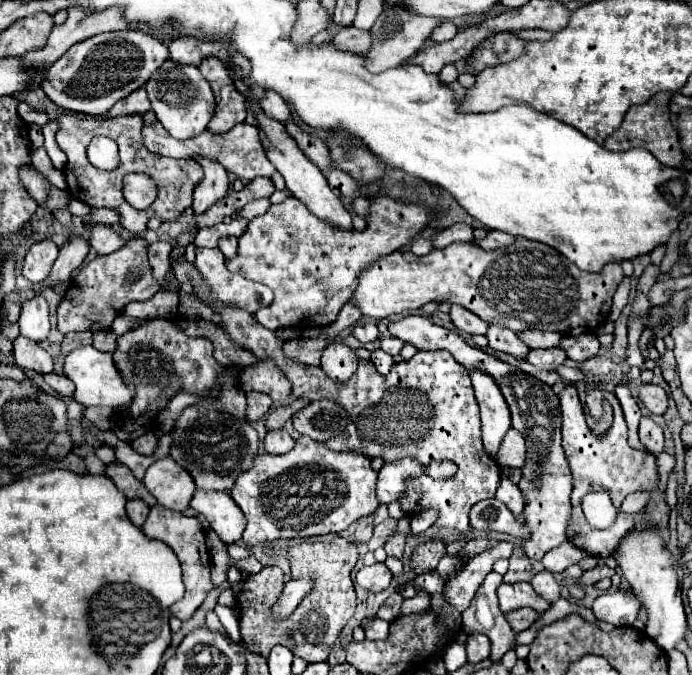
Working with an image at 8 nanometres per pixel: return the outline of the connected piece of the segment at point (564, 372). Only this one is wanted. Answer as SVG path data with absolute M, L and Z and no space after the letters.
M557 366L557 370L555 370L565 382L581 382L585 376L583 376L583 372L579 370L579 368L569 368L569 366Z

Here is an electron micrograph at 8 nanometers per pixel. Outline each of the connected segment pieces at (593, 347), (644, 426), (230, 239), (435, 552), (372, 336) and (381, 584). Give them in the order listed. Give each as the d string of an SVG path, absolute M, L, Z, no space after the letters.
M587 332L581 336L567 336L561 340L561 348L567 352L567 356L575 362L585 362L599 352L599 340L595 334Z
M651 418L641 420L641 424L639 424L639 440L653 456L659 456L663 452L663 444L665 444L663 430Z
M223 236L219 240L219 248L221 248L221 252L225 254L227 260L235 258L235 254L237 254L237 238L235 236Z
M427 542L423 546L419 546L413 552L413 570L415 574L423 574L429 570L435 570L439 558L445 554L445 544L443 542Z
M365 320L365 322L359 322L353 330L353 336L365 344L365 342L375 342L379 338L379 332L377 332L377 322L375 320Z
M377 562L373 566L363 566L359 572L357 572L357 584L369 592L383 592L385 588L389 588L391 580L393 580L393 574L391 570L383 564L383 562Z

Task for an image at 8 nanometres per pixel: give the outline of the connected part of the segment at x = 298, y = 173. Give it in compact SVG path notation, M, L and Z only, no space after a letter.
M257 108L257 124L261 126L261 140L265 144L265 150L267 150L267 158L269 162L277 168L277 172L283 176L285 184L287 184L287 190L297 198L301 200L317 218L321 220L327 220L331 222L335 228L339 230L353 230L353 224L351 224L351 214L349 210L345 208L345 204L341 202L341 198L337 198L329 186L325 186L325 178L321 174L321 170L317 170L317 166L313 166L305 154L299 150L297 142L285 132L285 126L277 120L271 120L267 118L259 108Z

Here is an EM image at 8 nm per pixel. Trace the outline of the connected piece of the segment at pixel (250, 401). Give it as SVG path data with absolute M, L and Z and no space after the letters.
M247 394L247 418L251 422L263 418L271 408L271 396L269 394Z

